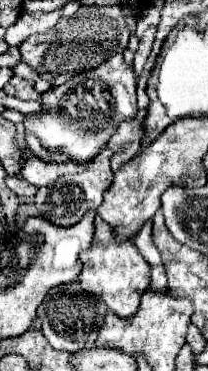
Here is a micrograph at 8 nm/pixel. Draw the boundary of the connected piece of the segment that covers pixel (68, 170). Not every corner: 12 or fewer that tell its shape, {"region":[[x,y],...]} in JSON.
{"region":[[23,133],[19,147],[29,159],[19,171],[27,183],[45,187],[64,175],[79,173],[86,164],[72,160],[43,163],[31,155]]}

